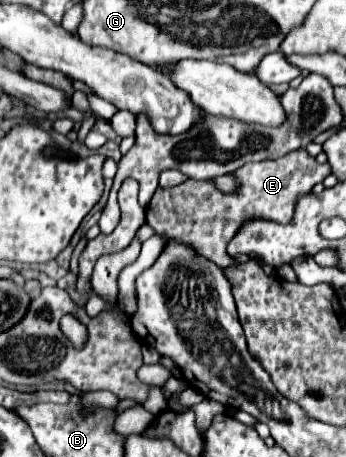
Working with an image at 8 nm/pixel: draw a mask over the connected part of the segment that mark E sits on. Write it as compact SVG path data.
M294 150L278 160L250 162L234 172L242 184L236 194L222 194L212 186L212 182L198 180L186 180L174 188L158 188L146 208L146 222L154 228L154 234L164 236L166 244L178 240L194 248L198 256L226 268L234 264L226 254L226 244L246 218L260 216L284 224L290 222L296 198L300 198L300 194L308 194L310 188L322 182L330 172L330 164L318 164L306 150Z

